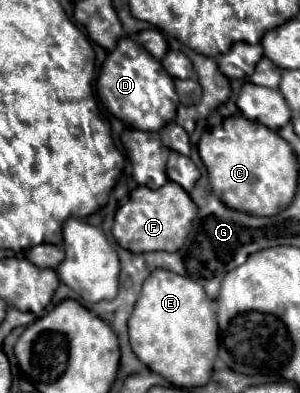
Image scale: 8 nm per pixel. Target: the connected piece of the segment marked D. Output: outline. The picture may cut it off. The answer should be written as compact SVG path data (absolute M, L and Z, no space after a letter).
M128 37L120 39L116 49L108 53L96 81L96 91L104 107L114 117L120 117L124 123L140 131L158 131L176 117L178 95L172 77L166 75L158 59Z

